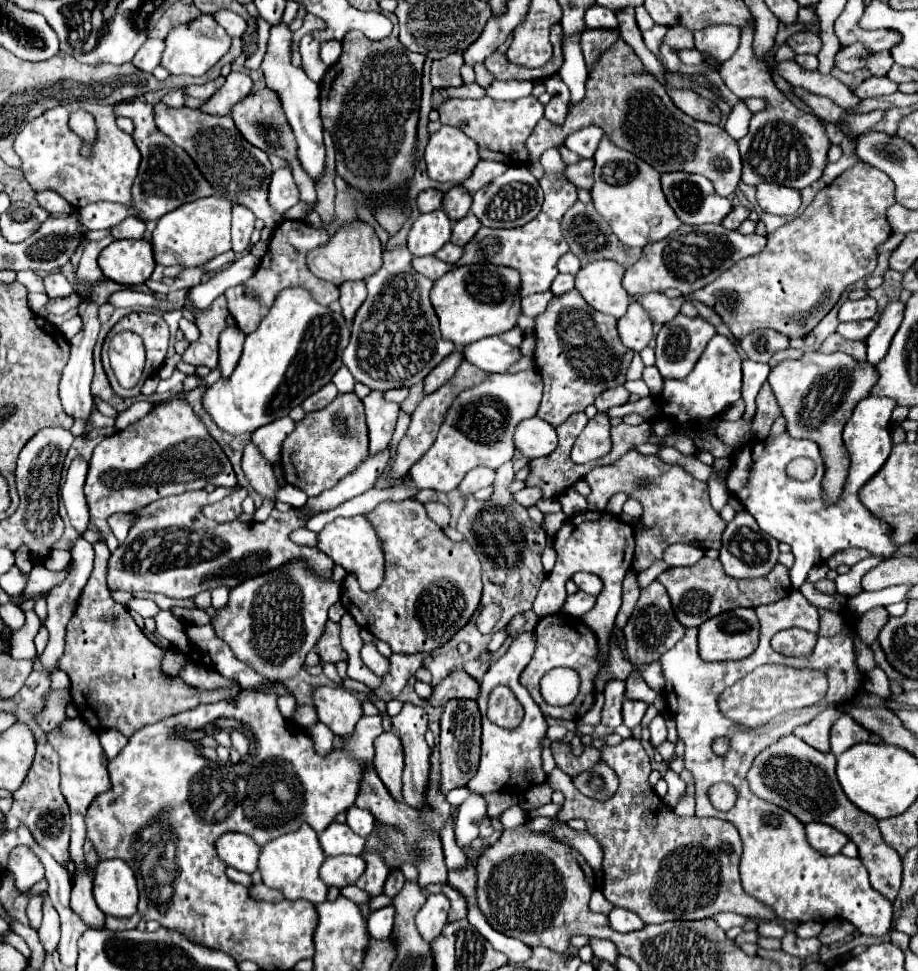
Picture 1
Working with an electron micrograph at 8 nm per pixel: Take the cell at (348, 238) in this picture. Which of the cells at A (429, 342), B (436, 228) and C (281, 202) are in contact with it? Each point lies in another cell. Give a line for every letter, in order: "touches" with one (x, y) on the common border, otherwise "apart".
A: touches (379, 269)
B: apart
C: apart

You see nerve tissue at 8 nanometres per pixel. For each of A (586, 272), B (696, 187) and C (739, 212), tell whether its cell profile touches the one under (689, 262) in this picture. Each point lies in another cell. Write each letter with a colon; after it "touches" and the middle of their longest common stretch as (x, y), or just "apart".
A: touches (623, 286)
B: touches (701, 224)
C: touches (727, 228)

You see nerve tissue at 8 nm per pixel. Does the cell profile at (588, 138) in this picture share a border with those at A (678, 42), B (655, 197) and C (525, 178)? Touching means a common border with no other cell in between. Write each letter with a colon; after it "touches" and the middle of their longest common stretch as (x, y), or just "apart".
A: apart
B: touches (597, 145)
C: apart

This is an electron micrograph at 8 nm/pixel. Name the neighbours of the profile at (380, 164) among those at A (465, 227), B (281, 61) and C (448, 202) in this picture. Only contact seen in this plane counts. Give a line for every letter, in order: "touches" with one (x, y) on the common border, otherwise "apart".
A: apart
B: touches (319, 107)
C: apart

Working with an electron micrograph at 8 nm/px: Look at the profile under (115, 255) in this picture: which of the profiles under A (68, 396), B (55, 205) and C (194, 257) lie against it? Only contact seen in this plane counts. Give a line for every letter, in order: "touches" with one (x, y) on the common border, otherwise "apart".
A: touches (123, 284)
B: apart
C: touches (152, 253)

